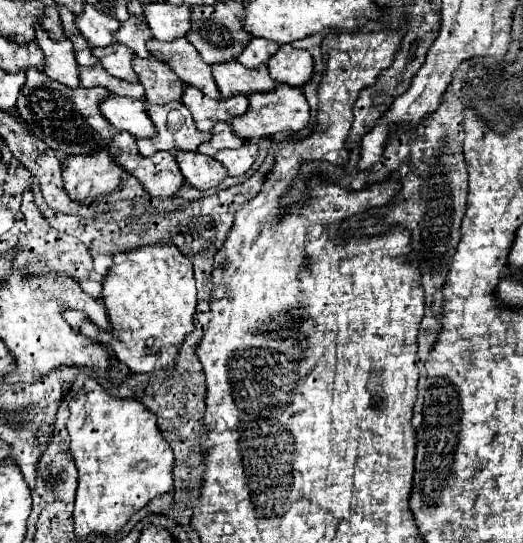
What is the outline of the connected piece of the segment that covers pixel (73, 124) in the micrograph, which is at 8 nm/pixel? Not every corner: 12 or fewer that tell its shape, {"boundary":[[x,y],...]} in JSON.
{"boundary":[[28,69],[16,107],[60,157],[108,149],[104,87]]}

